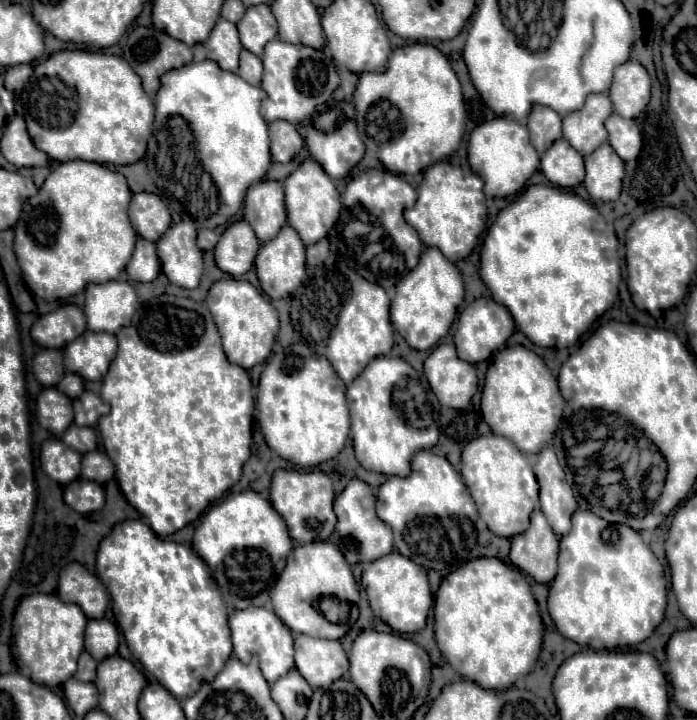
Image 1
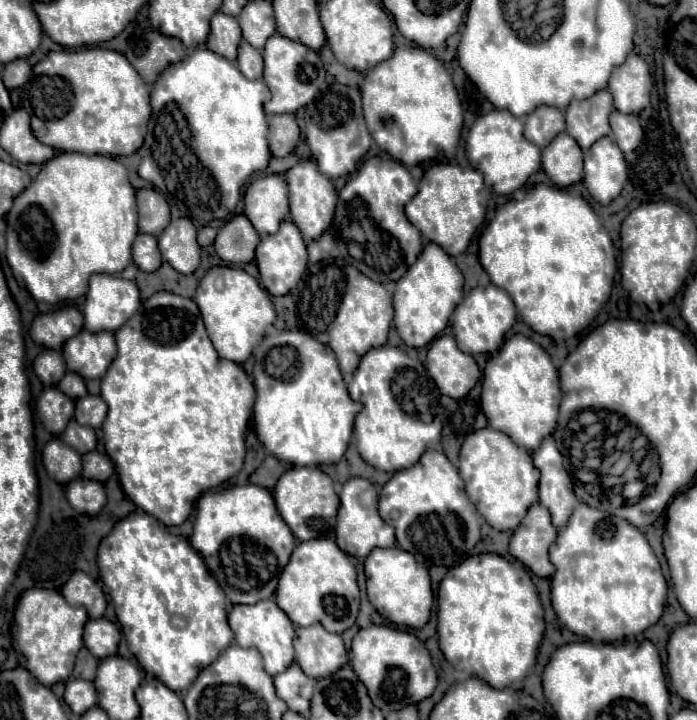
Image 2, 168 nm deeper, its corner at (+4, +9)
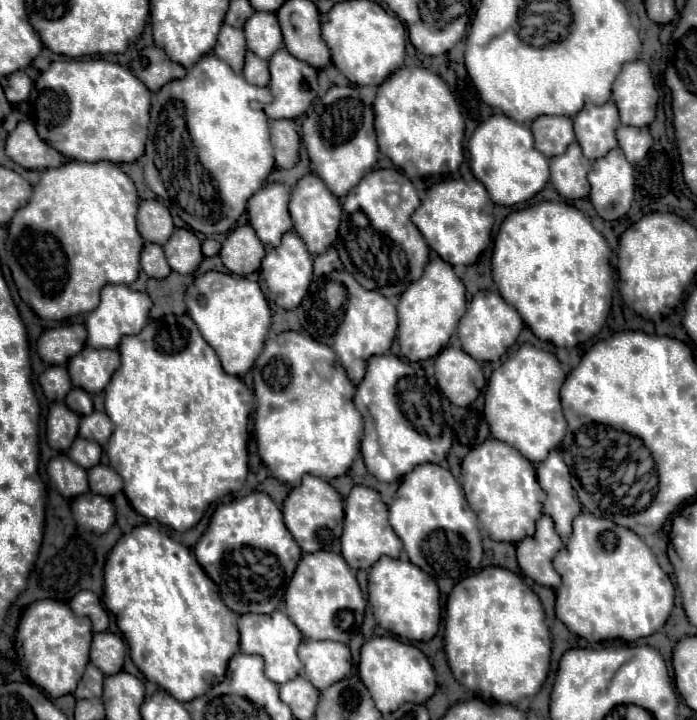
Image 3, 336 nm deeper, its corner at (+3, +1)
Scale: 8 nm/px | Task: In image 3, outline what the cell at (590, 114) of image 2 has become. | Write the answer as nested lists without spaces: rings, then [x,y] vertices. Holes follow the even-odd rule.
[[[605,102],[603,106],[587,104],[573,118],[575,138],[581,144],[583,156],[589,160],[605,156],[611,148],[617,146],[615,128],[619,126],[617,106],[613,102]]]

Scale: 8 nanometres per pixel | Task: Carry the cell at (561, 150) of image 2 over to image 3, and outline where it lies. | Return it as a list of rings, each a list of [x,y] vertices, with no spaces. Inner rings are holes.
[[[573,142],[561,156],[551,158],[551,184],[553,188],[571,200],[585,198],[589,194],[589,160],[581,154],[577,142]]]

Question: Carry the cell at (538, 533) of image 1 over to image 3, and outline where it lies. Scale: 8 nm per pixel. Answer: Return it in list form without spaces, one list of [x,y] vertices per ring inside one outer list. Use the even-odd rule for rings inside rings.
[[[543,514],[537,520],[537,532],[517,544],[519,568],[537,584],[557,588],[561,584],[561,576],[557,576],[551,560],[561,546],[563,542],[553,528],[553,520]]]

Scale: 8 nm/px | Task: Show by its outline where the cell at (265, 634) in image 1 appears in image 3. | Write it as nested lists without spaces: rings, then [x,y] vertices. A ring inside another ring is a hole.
[[[273,610],[271,614],[245,614],[239,616],[241,632],[241,652],[259,654],[265,660],[265,676],[275,684],[285,684],[301,672],[301,662],[297,656],[297,646],[301,642],[299,628],[287,618],[285,612]]]

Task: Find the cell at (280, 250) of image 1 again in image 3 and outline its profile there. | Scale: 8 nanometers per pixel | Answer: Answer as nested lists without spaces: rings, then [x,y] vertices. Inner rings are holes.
[[[291,230],[283,236],[281,244],[277,248],[269,248],[263,262],[261,262],[261,276],[269,288],[269,292],[275,296],[275,304],[281,308],[295,308],[301,304],[303,296],[307,294],[311,276],[313,276],[313,256],[307,252],[305,242]]]

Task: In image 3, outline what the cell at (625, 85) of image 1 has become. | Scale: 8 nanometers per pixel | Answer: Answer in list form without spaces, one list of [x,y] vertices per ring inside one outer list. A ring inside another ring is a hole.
[[[641,60],[625,64],[621,74],[617,76],[613,84],[613,102],[619,108],[619,116],[623,124],[629,126],[649,126],[655,120],[655,108],[657,108],[657,90],[649,72],[649,66]]]

